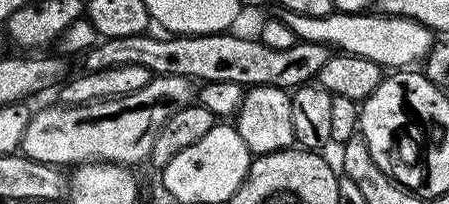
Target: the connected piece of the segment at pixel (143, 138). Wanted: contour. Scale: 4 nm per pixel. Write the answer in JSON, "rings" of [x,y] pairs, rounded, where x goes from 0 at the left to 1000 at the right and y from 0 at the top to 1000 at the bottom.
{"rings":[[[343,373],[312,451],[265,480],[192,500],[185,520],[118,510],[87,559],[67,559],[45,735],[71,784],[131,824],[167,824],[203,794],[252,794],[290,824],[296,794],[323,799],[332,779],[356,627],[434,480],[437,422],[425,387]]]}

